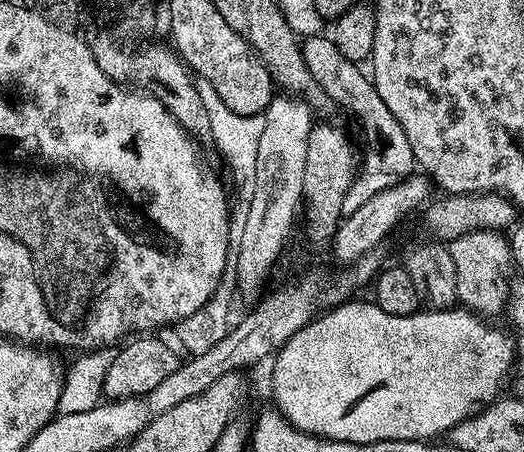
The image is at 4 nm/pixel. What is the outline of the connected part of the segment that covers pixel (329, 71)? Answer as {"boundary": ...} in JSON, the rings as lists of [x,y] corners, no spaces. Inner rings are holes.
{"boundary":[[[321,33],[305,38],[302,46],[306,69],[310,69],[310,77],[316,82],[317,88],[321,92],[324,90],[338,106],[353,111],[360,121],[361,129],[364,130],[362,162],[359,164],[356,180],[350,185],[346,198],[342,201],[342,216],[346,216],[357,212],[362,205],[366,205],[366,201],[370,201],[370,197],[374,197],[374,193],[382,193],[382,189],[398,185],[403,179],[411,177],[417,170],[418,164],[414,157],[414,149],[410,149],[410,141],[406,138],[406,132],[402,130],[402,125],[398,125],[398,117],[394,117],[394,113],[390,113],[390,109],[386,109],[386,101],[382,101],[382,97],[378,97],[378,89],[366,74],[365,68],[354,61],[346,61],[346,57],[342,57],[342,53],[338,53],[334,41],[330,41],[327,34]]]}

